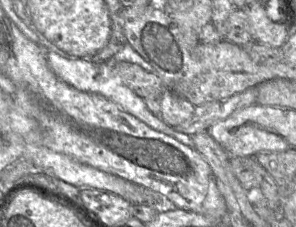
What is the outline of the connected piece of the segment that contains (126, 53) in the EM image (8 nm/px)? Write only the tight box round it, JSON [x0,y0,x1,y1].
[45,43,193,147]

